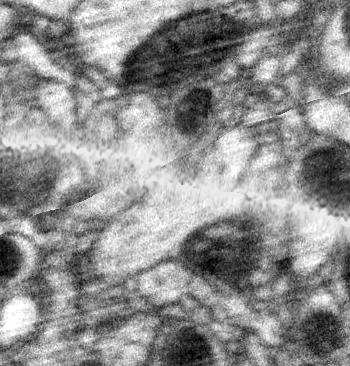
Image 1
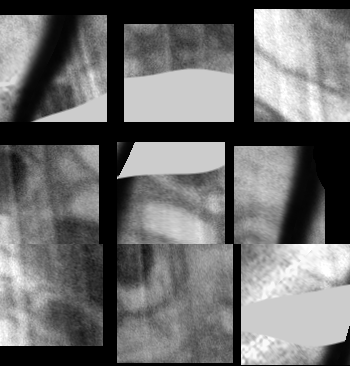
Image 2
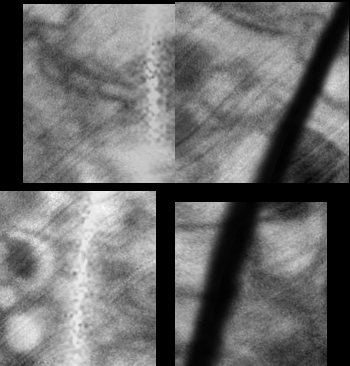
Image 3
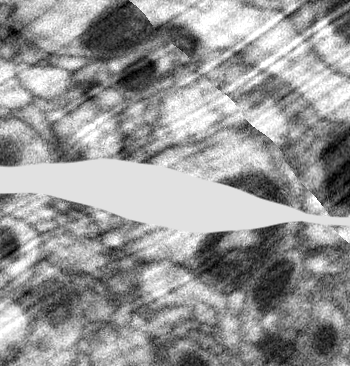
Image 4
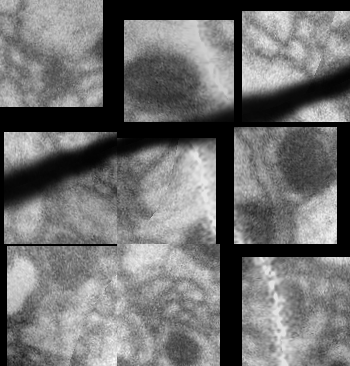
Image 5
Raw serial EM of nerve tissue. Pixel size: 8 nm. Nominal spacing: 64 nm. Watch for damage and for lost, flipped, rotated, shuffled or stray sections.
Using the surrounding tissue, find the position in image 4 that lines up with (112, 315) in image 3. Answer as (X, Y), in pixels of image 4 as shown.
(104, 292)

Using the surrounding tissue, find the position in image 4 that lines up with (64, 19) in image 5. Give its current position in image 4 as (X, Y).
(52, 8)

